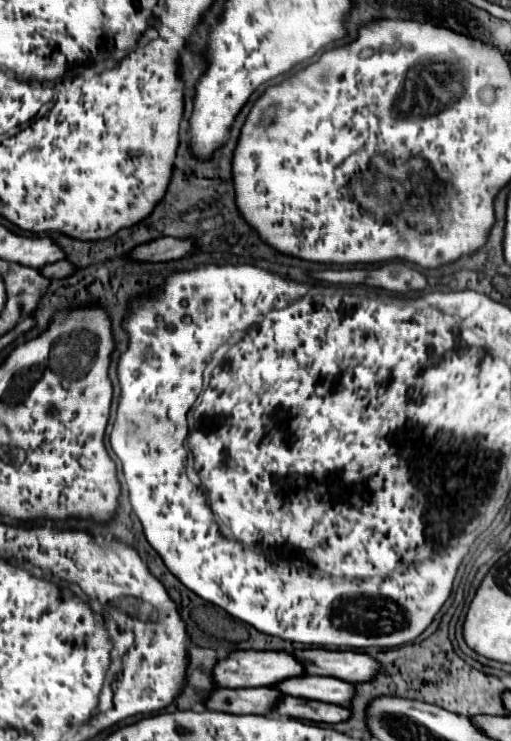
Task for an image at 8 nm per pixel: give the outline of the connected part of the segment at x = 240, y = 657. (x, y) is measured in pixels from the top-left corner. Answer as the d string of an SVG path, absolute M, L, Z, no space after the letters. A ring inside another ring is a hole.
M237 651L229 659L219 661L215 667L215 681L219 687L239 689L239 687L273 687L289 677L305 675L305 667L287 651Z

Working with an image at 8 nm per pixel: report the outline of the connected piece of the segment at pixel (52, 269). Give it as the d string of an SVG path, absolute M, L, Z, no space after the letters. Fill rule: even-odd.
M63 259L63 261L57 261L53 265L45 265L41 271L45 271L47 277L51 277L51 279L63 279L63 277L69 277L75 273L75 265L67 259Z

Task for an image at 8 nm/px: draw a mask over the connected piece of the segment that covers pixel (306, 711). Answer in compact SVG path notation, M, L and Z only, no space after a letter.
M283 697L281 703L275 709L281 715L303 719L303 721L315 721L315 723L341 723L351 717L351 709L323 703L323 701L311 701L301 697Z

